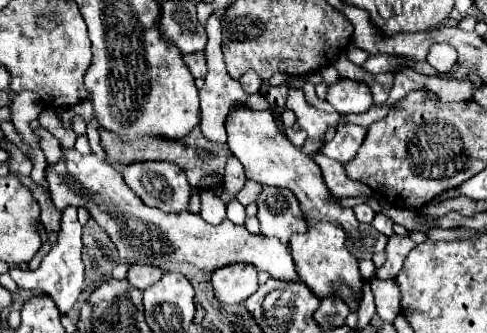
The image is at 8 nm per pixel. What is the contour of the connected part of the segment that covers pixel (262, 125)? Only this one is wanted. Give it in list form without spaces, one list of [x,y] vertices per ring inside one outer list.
[[[233,111],[233,115],[227,117],[227,143],[231,153],[241,161],[247,179],[259,181],[263,185],[273,185],[273,187],[283,187],[293,191],[293,195],[299,199],[301,211],[307,221],[319,223],[319,221],[331,221],[347,233],[347,245],[355,245],[355,257],[363,259],[367,255],[379,253],[387,245],[387,237],[381,235],[375,227],[367,223],[357,223],[357,217],[353,215],[353,209],[341,207],[341,203],[331,195],[327,189],[319,165],[309,159],[301,149],[297,149],[287,135],[283,135],[271,113],[267,111]]]

